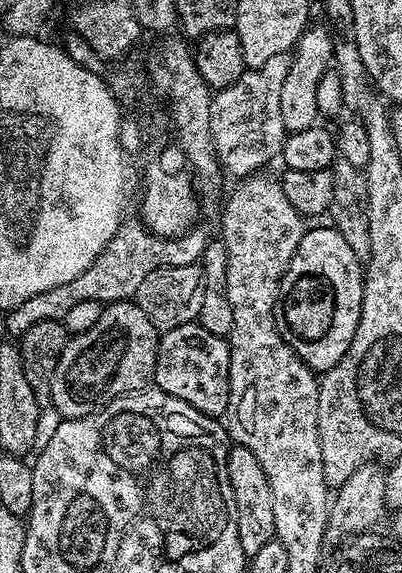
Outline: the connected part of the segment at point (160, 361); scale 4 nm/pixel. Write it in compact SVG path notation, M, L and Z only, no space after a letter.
M198 321L177 325L177 329L162 332L159 337L159 352L155 366L154 386L160 391L169 393L185 405L197 409L212 417L226 416L229 405L229 365L231 364L231 344L224 336L209 333Z

